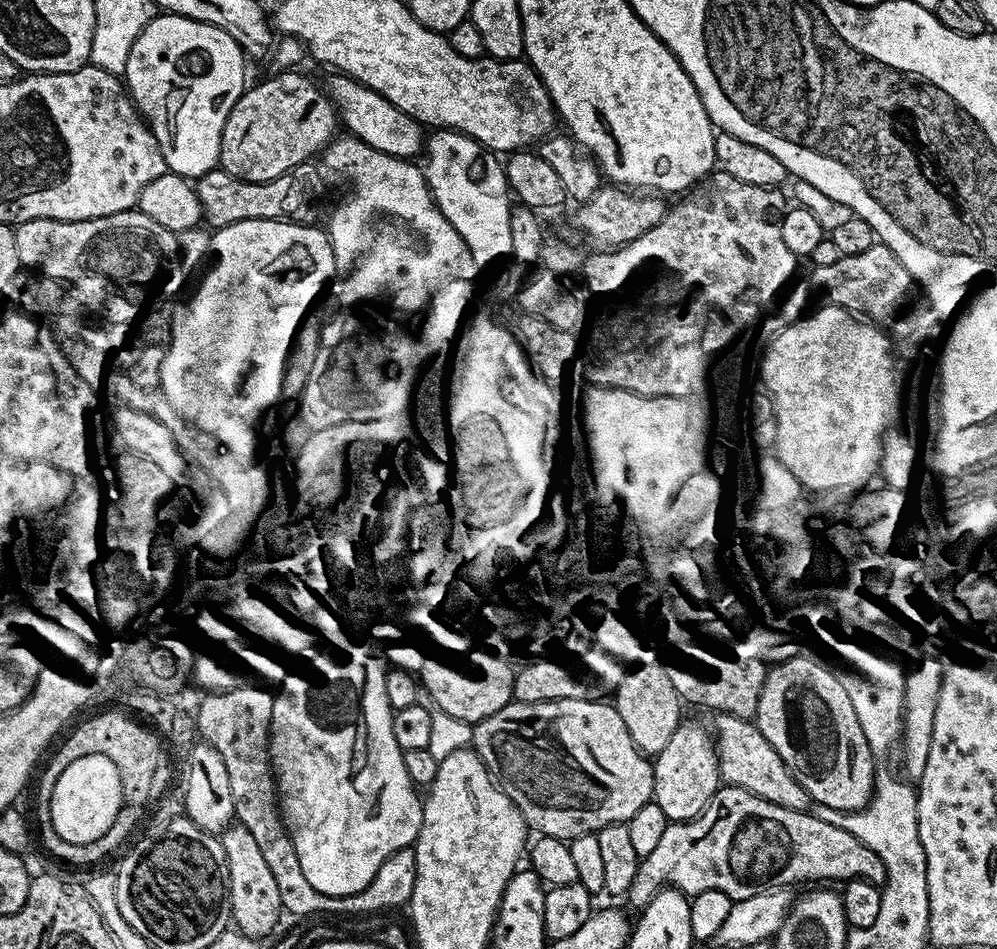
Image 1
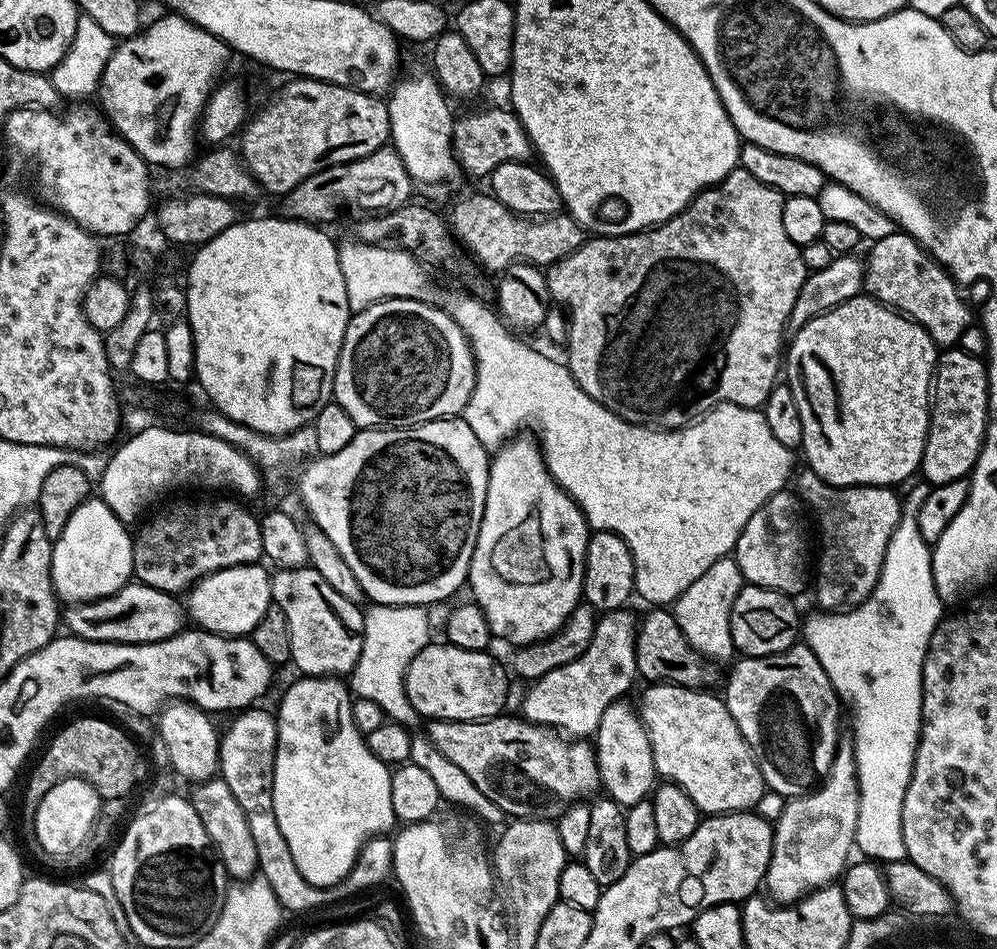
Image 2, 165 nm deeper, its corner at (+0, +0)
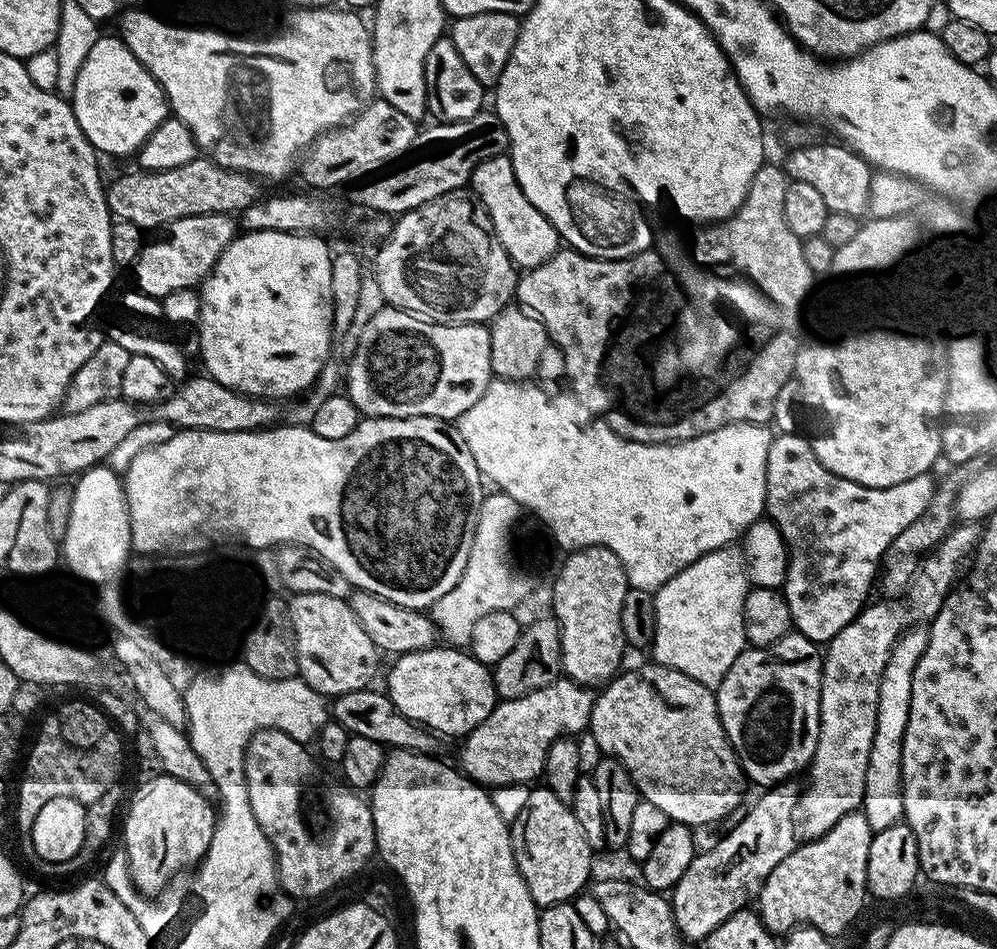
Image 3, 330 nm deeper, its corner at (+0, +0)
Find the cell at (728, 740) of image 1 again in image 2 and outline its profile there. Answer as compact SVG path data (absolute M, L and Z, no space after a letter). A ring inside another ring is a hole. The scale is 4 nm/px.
M652 682L647 687L640 696L638 711L652 742L657 773L667 783L679 784L701 814L722 816L725 812L755 809L755 804L766 793L764 775L751 746L746 738L742 738L742 730L738 730L738 722L734 722L730 716L730 710L724 705L723 699L717 693L715 696L712 690L687 688L681 684Z

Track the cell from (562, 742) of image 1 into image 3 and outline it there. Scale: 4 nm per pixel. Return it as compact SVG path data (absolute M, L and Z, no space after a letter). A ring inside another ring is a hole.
M375 687L359 688L335 697L330 704L331 719L337 720L347 732L362 738L374 738L374 742L384 745L388 750L407 750L410 752L435 753L437 733L415 724L402 715L392 700L383 691L375 692Z

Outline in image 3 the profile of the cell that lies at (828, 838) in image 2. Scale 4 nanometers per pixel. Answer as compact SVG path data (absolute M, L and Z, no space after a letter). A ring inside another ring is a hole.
M961 523L959 526L953 527L949 532L948 537L942 541L937 548L933 548L931 552L923 557L922 563L919 565L918 571L913 575L911 584L907 585L906 592L908 592L908 608L904 604L875 604L869 603L857 616L850 621L842 630L838 630L838 634L832 640L827 641L826 651L822 656L822 667L820 669L820 725L818 726L818 746L816 753L812 759L810 767L807 769L806 777L808 776L808 788L806 787L800 793L800 800L796 803L796 835L801 841L817 840L822 834L826 834L836 823L841 820L846 814L859 809L864 803L864 791L866 790L866 770L870 762L870 750L874 746L874 730L876 729L876 719L878 718L878 706L880 705L880 683L882 682L882 674L888 665L888 659L892 653L892 648L896 645L897 640L900 639L902 633L909 627L911 620L924 620L924 622L931 621L933 616L938 614L938 610L942 606L942 602L948 593L952 591L954 585L957 583L958 575L956 576L956 567L965 560L966 557L975 549L980 539L981 529L975 524Z

